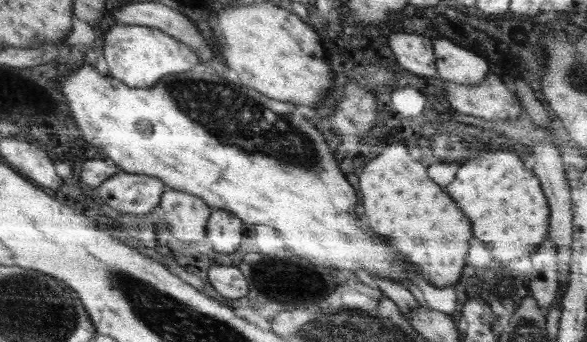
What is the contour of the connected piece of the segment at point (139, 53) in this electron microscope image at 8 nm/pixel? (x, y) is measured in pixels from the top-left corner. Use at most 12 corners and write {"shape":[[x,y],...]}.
{"shape":[[113,25],[109,75],[130,88],[191,71],[200,58],[158,28]]}

